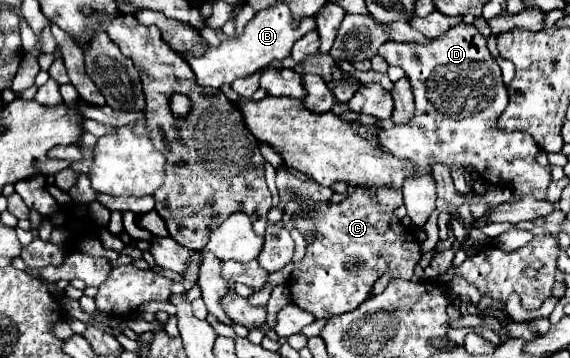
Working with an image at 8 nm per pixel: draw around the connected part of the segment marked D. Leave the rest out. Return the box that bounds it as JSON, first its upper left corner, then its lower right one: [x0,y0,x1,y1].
[379,23,551,227]

